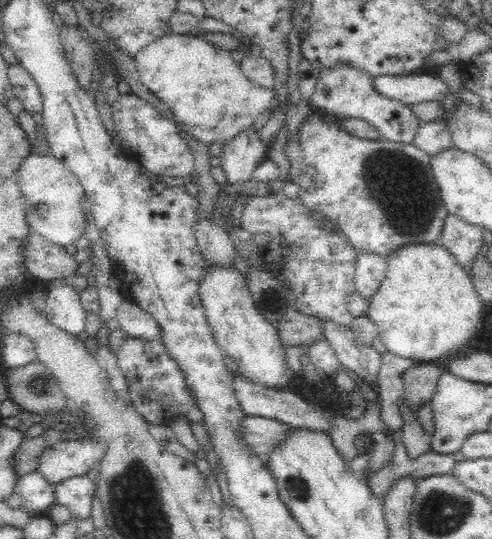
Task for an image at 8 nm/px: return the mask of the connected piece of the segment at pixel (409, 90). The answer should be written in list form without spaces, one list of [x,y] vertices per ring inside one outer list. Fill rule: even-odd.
[[[430,73],[421,75],[379,76],[373,79],[374,88],[383,97],[406,105],[436,101],[441,103],[450,94],[448,85]]]

